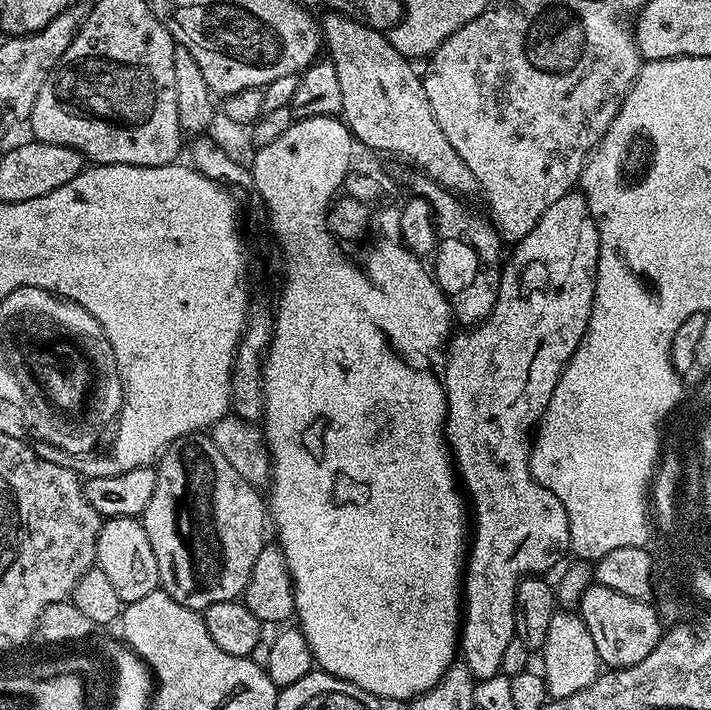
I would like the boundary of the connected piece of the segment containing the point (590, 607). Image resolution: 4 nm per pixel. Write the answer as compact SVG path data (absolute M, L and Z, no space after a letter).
M595 582L588 585L578 603L578 615L584 620L586 630L594 640L601 665L627 668L629 664L642 662L642 658L654 650L662 635L660 614L648 603L647 599L618 594L618 590L610 590Z

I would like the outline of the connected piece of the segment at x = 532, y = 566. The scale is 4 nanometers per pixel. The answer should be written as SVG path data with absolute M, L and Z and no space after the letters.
M573 190L567 192L562 198L558 198L558 202L554 202L554 206L550 206L550 210L546 210L546 214L542 214L542 218L538 218L538 226L534 226L534 230L530 230L530 234L526 234L521 240L515 241L513 248L516 249L513 250L512 257L509 260L507 257L500 273L498 298L494 302L492 313L482 323L465 327L460 330L460 333L457 331L447 341L446 353L448 352L448 357L444 360L444 372L442 371L444 393L448 399L448 419L444 422L444 438L454 461L459 483L462 485L463 491L466 493L467 503L470 505L470 543L466 548L466 563L462 577L462 623L458 652L462 657L462 663L470 669L477 681L501 675L502 653L506 651L509 642L517 639L516 623L514 622L514 610L516 609L514 594L518 590L520 581L529 574L547 573L547 568L554 567L564 555L567 557L570 552L570 522L566 514L566 506L562 506L562 502L558 502L558 498L554 494L550 494L550 490L546 490L546 486L542 486L534 478L534 474L530 470L530 454L532 453L530 441L534 436L533 429L544 416L546 406L550 402L550 394L554 394L554 386L560 380L564 367L568 365L570 358L578 350L582 338L588 333L590 310L596 289L596 267L600 253L600 239L598 238L596 219L590 214L590 206L583 191Z

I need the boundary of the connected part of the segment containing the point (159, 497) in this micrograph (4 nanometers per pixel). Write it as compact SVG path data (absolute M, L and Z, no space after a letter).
M204 432L178 438L160 453L155 469L154 498L142 523L158 562L162 591L197 610L243 597L250 570L266 543L265 497L222 458L222 450Z

